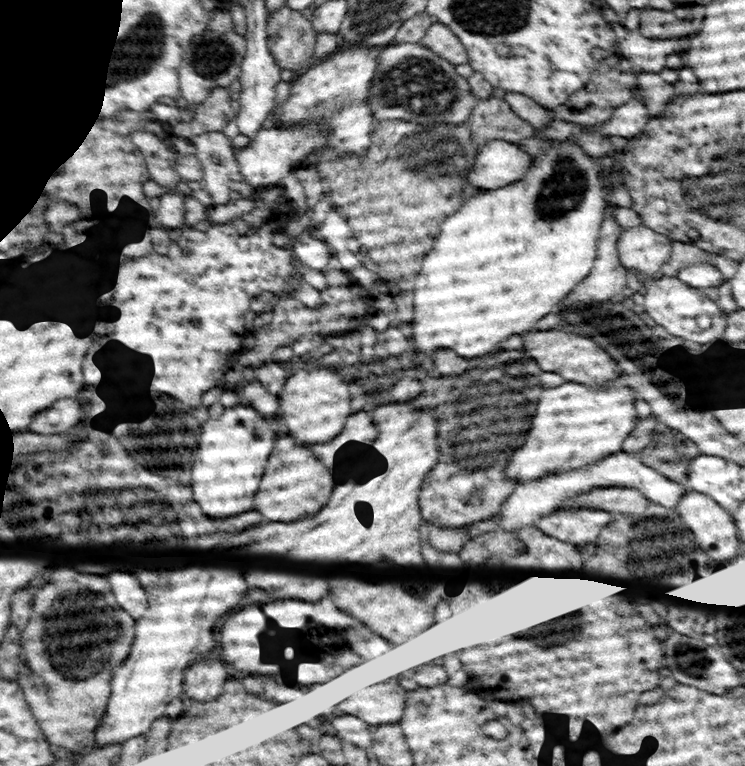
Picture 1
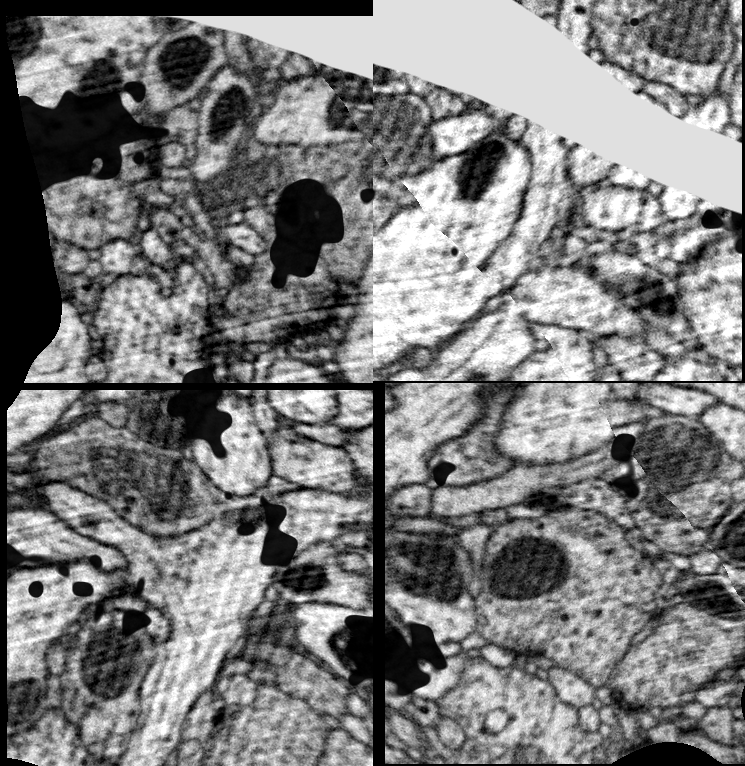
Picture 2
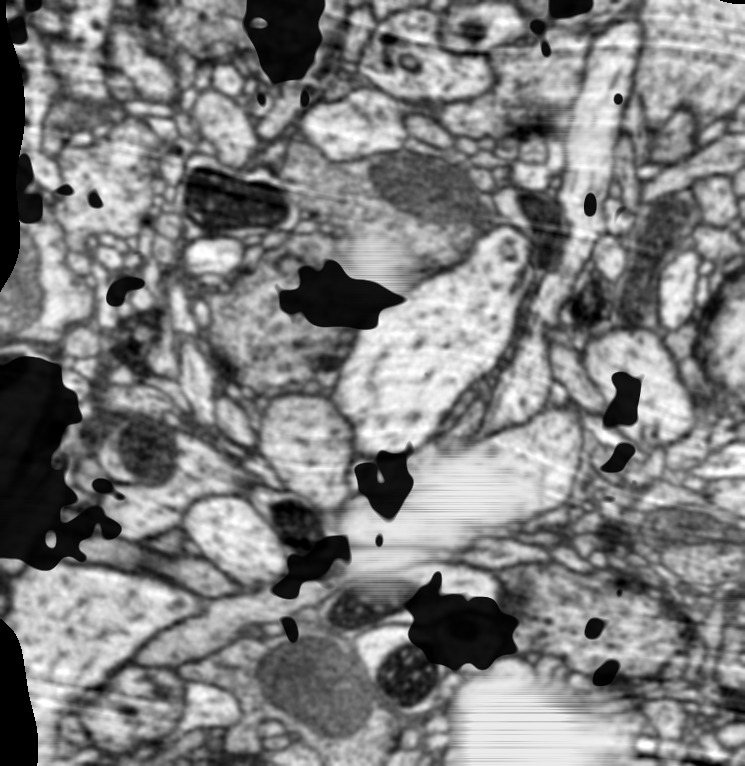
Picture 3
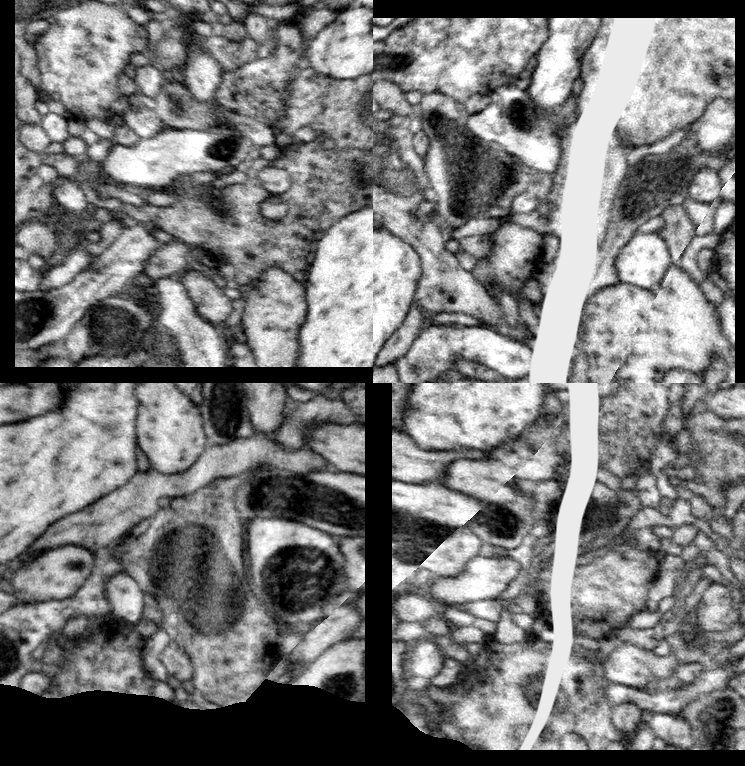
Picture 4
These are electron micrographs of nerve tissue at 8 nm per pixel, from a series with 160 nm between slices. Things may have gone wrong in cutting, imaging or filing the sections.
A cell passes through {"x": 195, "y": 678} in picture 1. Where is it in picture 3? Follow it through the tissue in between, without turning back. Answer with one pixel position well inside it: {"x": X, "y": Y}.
{"x": 298, "y": 759}

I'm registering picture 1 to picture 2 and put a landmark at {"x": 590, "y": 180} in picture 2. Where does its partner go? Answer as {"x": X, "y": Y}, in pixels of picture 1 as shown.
{"x": 648, "y": 263}

